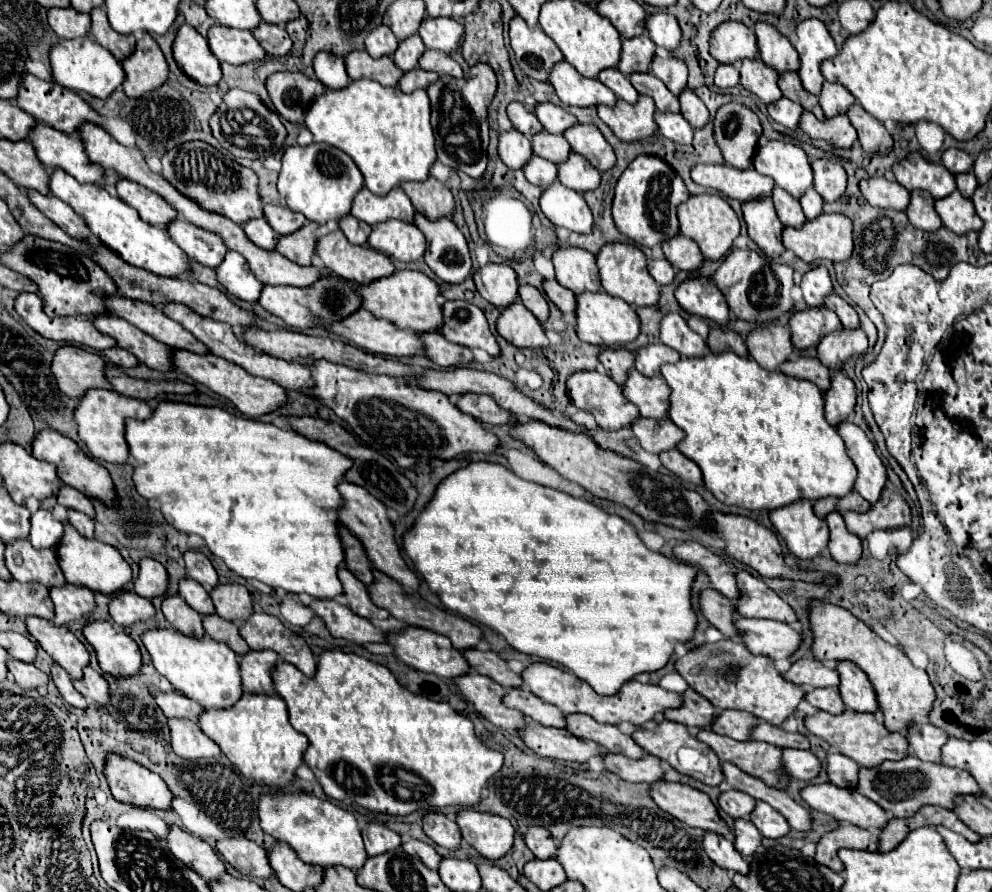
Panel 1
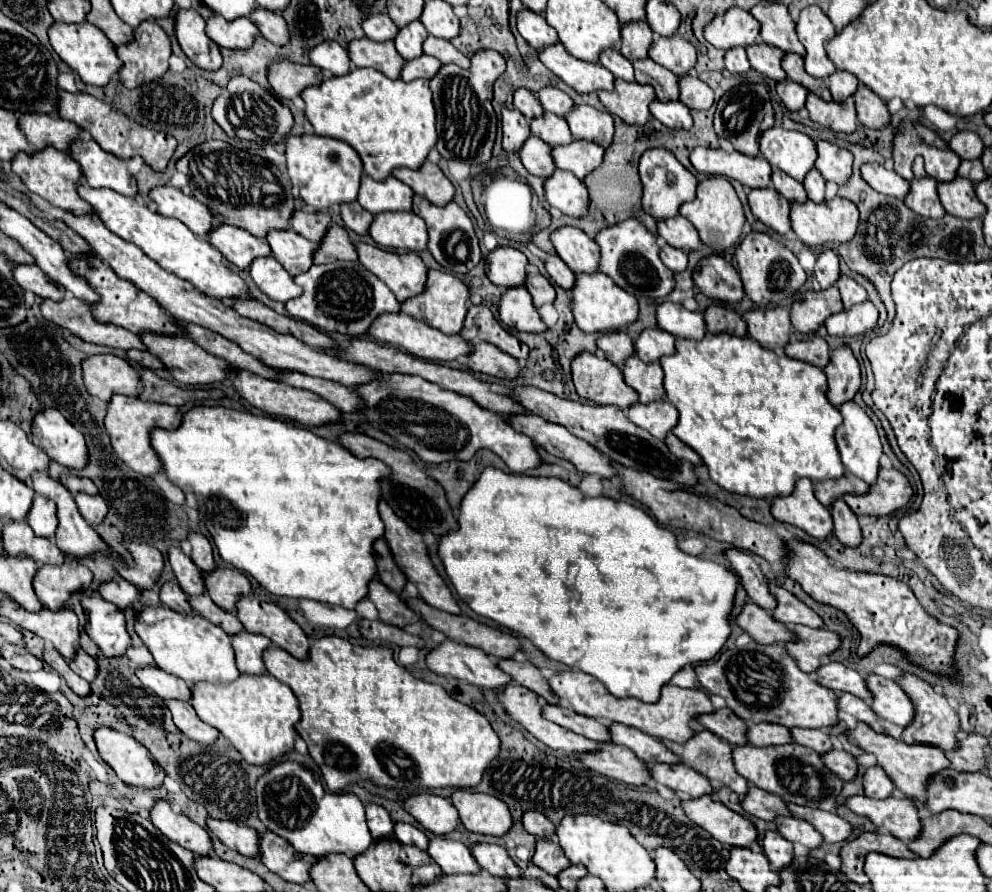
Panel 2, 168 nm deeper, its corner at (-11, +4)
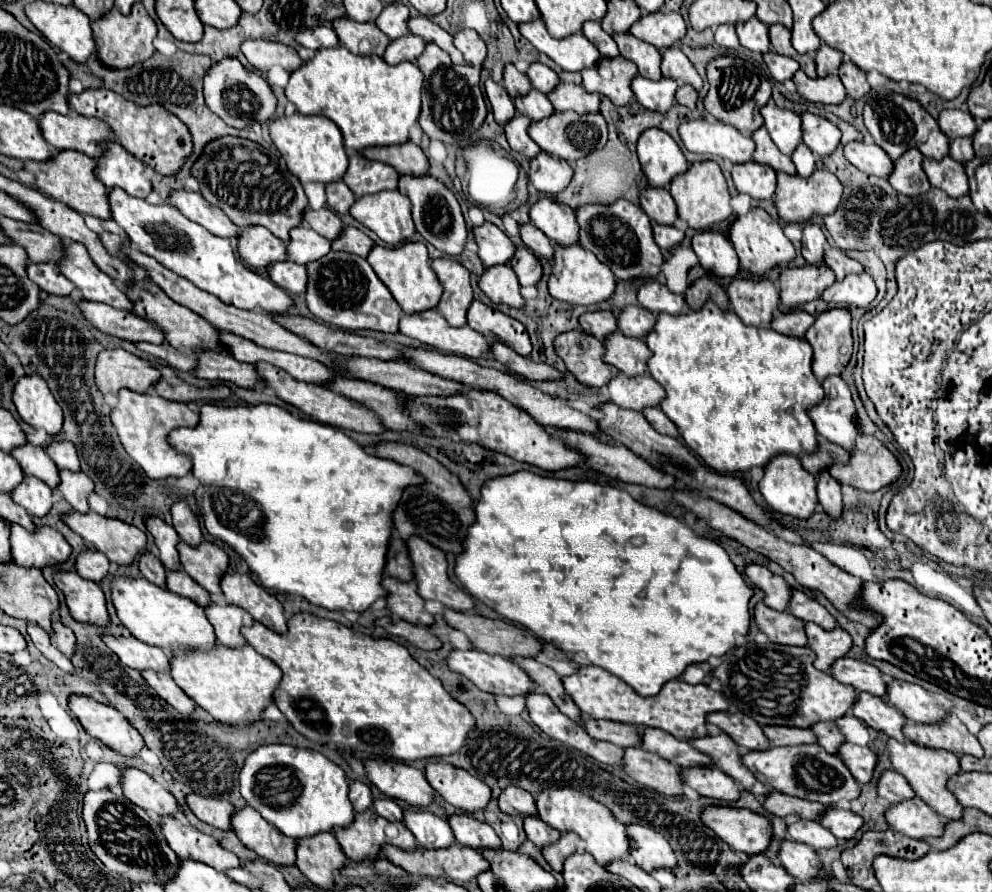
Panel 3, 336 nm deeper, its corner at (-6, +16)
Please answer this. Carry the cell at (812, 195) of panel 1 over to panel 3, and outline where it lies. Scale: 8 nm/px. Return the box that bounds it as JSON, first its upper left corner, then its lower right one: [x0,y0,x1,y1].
[792,144,816,178]

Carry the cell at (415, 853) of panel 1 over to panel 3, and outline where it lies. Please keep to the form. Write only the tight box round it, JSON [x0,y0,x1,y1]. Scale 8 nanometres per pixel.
[374,798,404,822]

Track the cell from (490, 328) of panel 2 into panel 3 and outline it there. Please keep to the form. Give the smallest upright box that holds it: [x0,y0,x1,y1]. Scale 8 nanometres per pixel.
[468,300,532,356]

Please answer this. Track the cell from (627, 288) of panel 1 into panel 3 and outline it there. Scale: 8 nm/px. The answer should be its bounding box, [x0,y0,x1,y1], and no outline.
[576,200,662,280]

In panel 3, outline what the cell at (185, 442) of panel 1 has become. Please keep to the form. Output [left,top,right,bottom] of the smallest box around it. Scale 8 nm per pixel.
[168,404,422,612]

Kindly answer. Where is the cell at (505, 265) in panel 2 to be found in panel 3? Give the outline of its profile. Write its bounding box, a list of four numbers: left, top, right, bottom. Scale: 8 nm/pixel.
[474,222,516,268]

